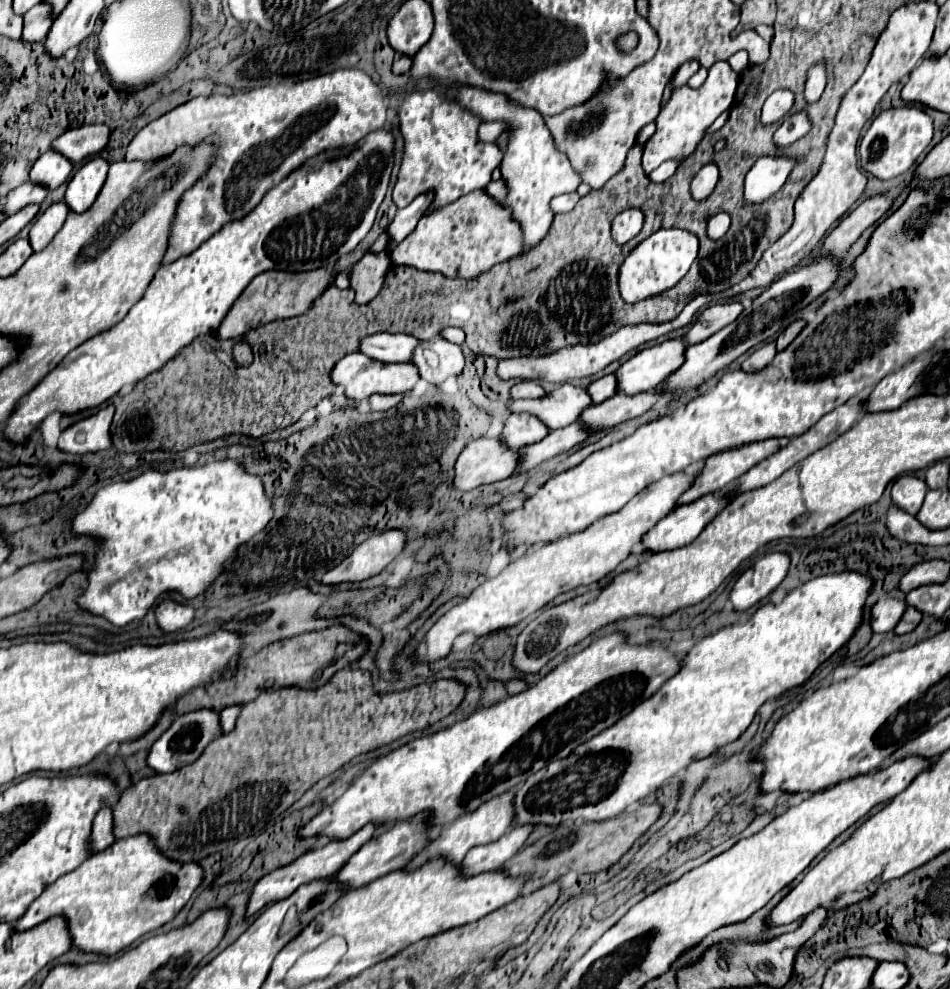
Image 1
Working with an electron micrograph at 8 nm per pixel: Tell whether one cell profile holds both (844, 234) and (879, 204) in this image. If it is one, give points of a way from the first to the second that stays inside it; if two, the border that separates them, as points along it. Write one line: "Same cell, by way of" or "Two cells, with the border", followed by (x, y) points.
Same cell, by way of (861, 213)

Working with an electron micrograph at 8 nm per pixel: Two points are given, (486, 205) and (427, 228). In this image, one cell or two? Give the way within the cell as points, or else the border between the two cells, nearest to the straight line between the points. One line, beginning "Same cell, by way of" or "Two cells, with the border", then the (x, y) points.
Same cell, by way of (457, 206)

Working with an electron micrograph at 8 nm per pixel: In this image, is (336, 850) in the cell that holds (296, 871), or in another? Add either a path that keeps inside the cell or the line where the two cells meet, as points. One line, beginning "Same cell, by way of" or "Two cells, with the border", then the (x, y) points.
Same cell, by way of (307, 864)

